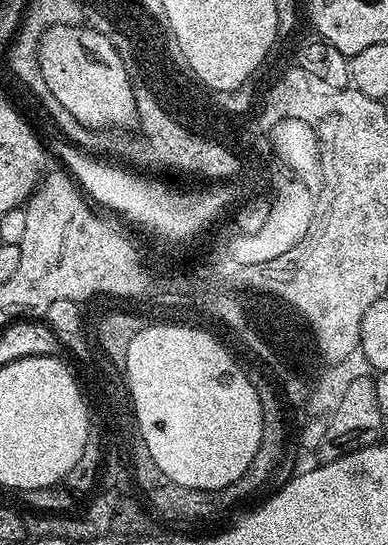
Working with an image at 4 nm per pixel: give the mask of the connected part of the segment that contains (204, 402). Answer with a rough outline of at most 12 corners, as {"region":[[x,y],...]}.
{"region":[[145,325],[126,379],[161,467],[218,487],[263,417],[198,325]]}

